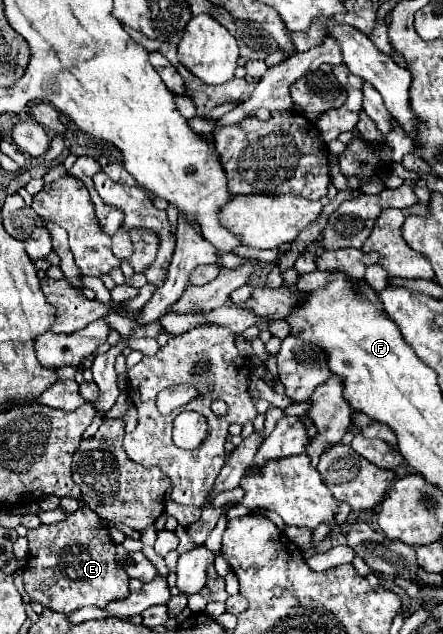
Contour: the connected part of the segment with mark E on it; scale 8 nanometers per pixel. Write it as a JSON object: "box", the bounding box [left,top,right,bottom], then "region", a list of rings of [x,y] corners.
{"box":[23,507,129,613],"region":[[[89,507],[79,509],[73,513],[67,521],[55,523],[55,525],[39,525],[37,529],[31,529],[27,533],[29,539],[29,563],[23,569],[23,579],[25,579],[25,591],[33,601],[39,601],[59,613],[73,613],[81,607],[87,605],[97,605],[105,607],[111,601],[125,599],[129,595],[129,575],[119,567],[115,559],[115,543],[109,537],[107,527],[97,519],[97,513],[91,515]]]}

